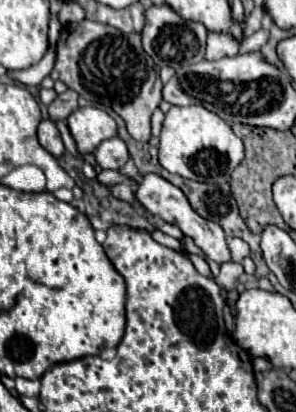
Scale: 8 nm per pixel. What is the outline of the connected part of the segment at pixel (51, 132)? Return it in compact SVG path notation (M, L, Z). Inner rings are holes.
M43 120L43 122L39 124L39 132L37 132L37 136L39 136L41 146L43 146L47 152L51 152L55 158L59 158L59 156L63 154L65 148L63 148L59 130L57 130L57 126L55 126L51 120Z

